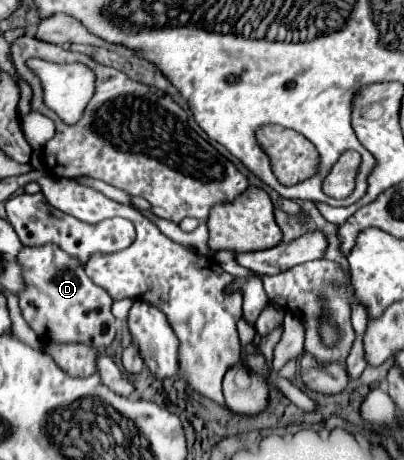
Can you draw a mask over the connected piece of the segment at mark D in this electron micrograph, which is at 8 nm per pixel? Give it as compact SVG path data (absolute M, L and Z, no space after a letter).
M44 245L42 249L24 247L18 261L24 267L24 279L28 285L24 293L18 295L20 309L26 323L42 341L84 343L98 351L110 347L116 337L116 319L110 313L112 299L88 279L74 257L60 253L56 245Z

